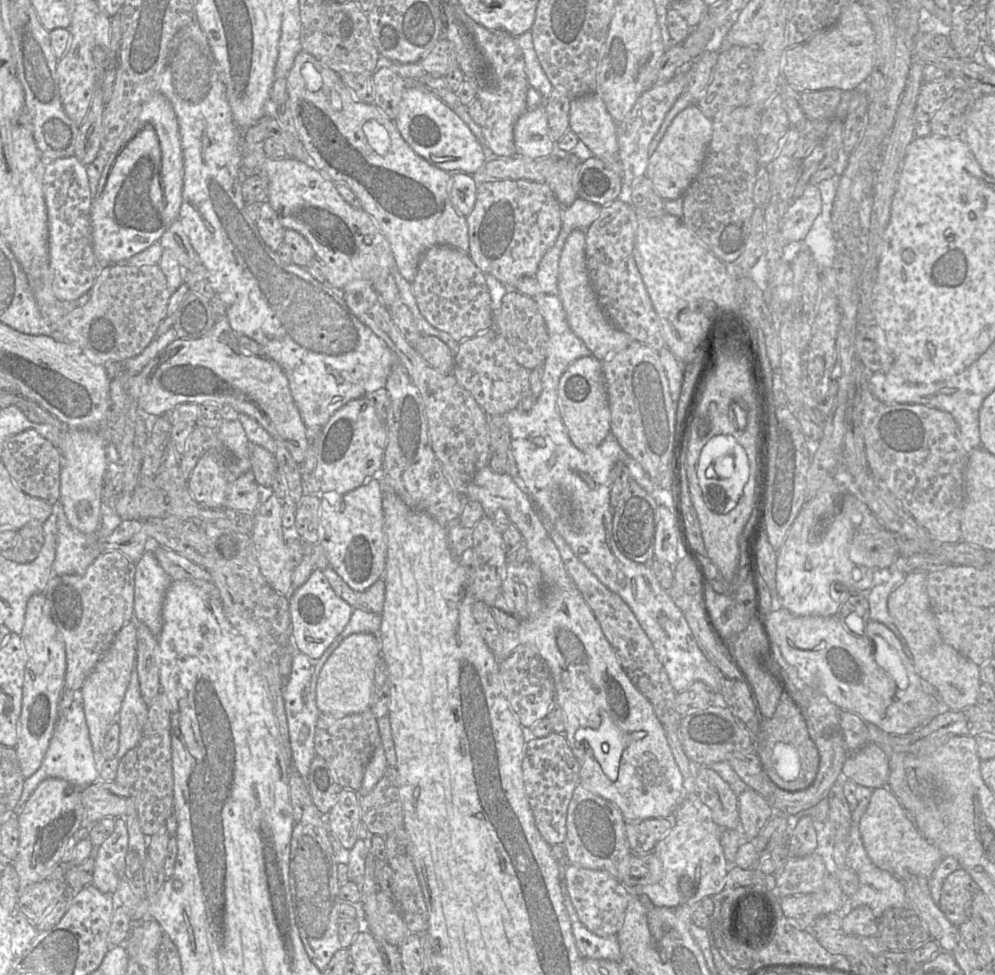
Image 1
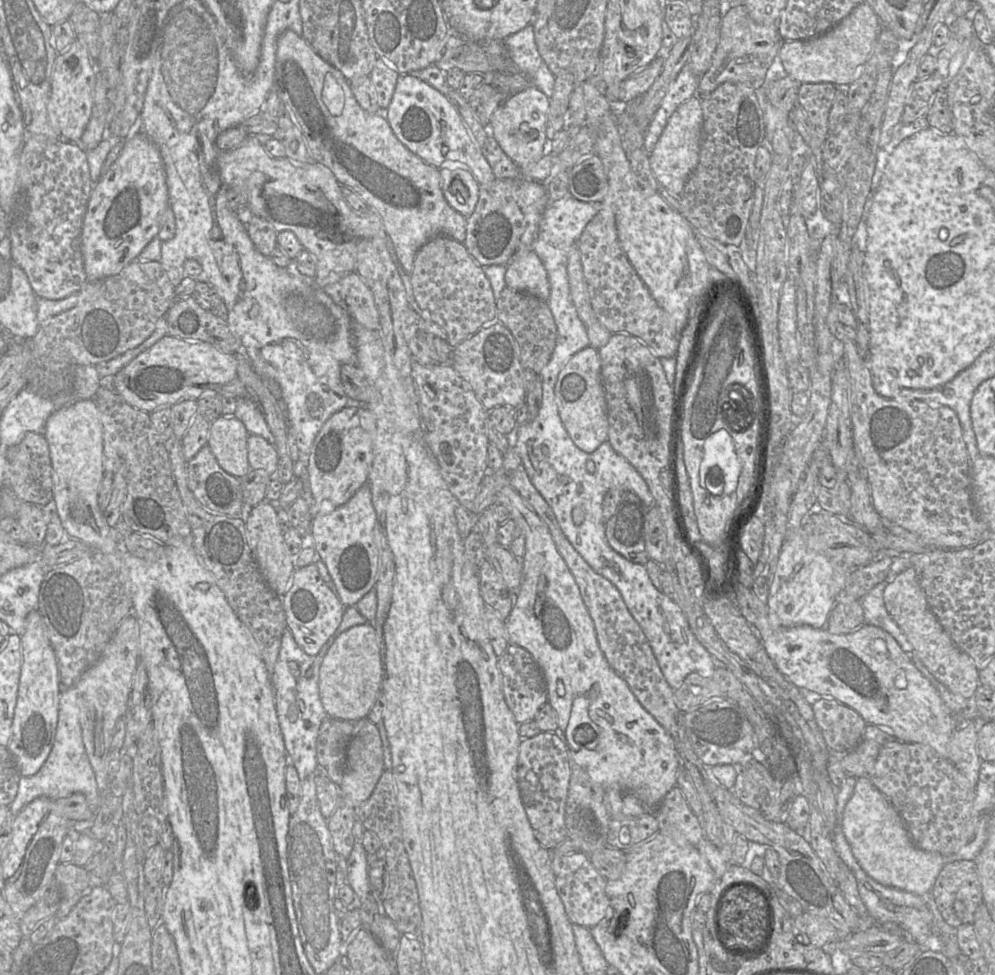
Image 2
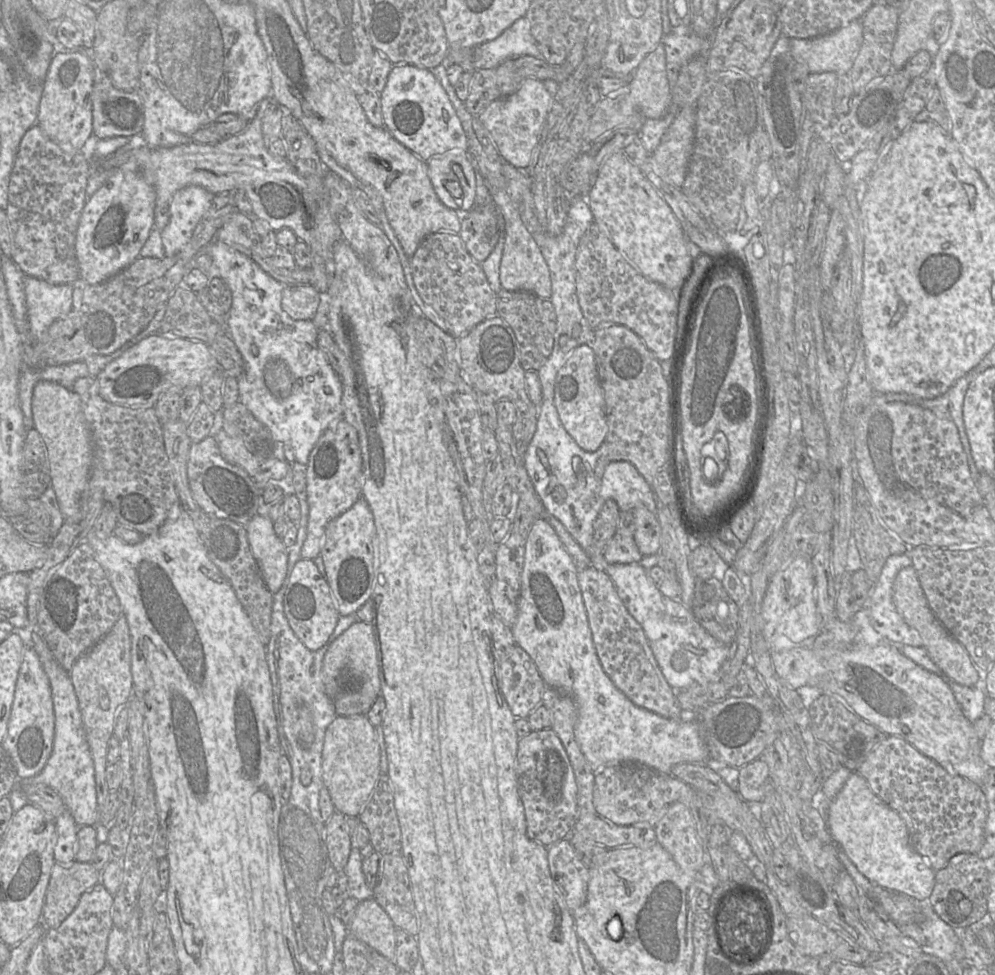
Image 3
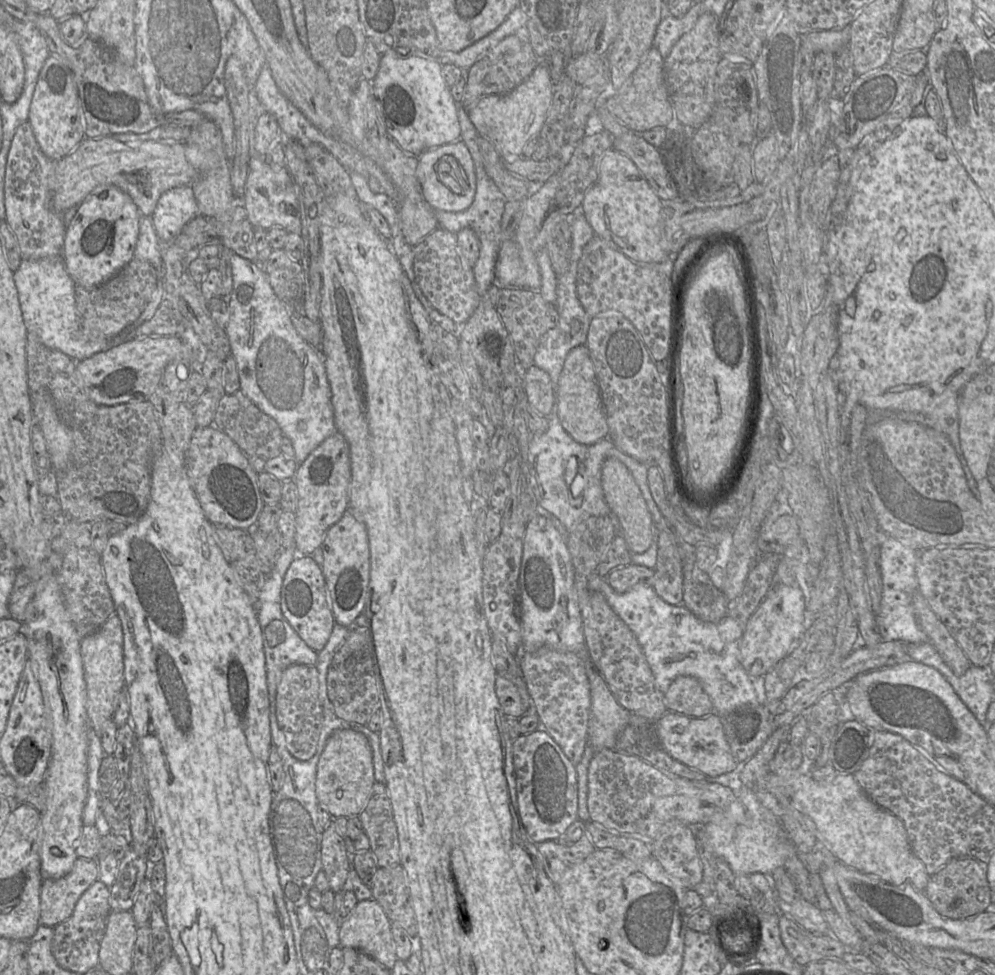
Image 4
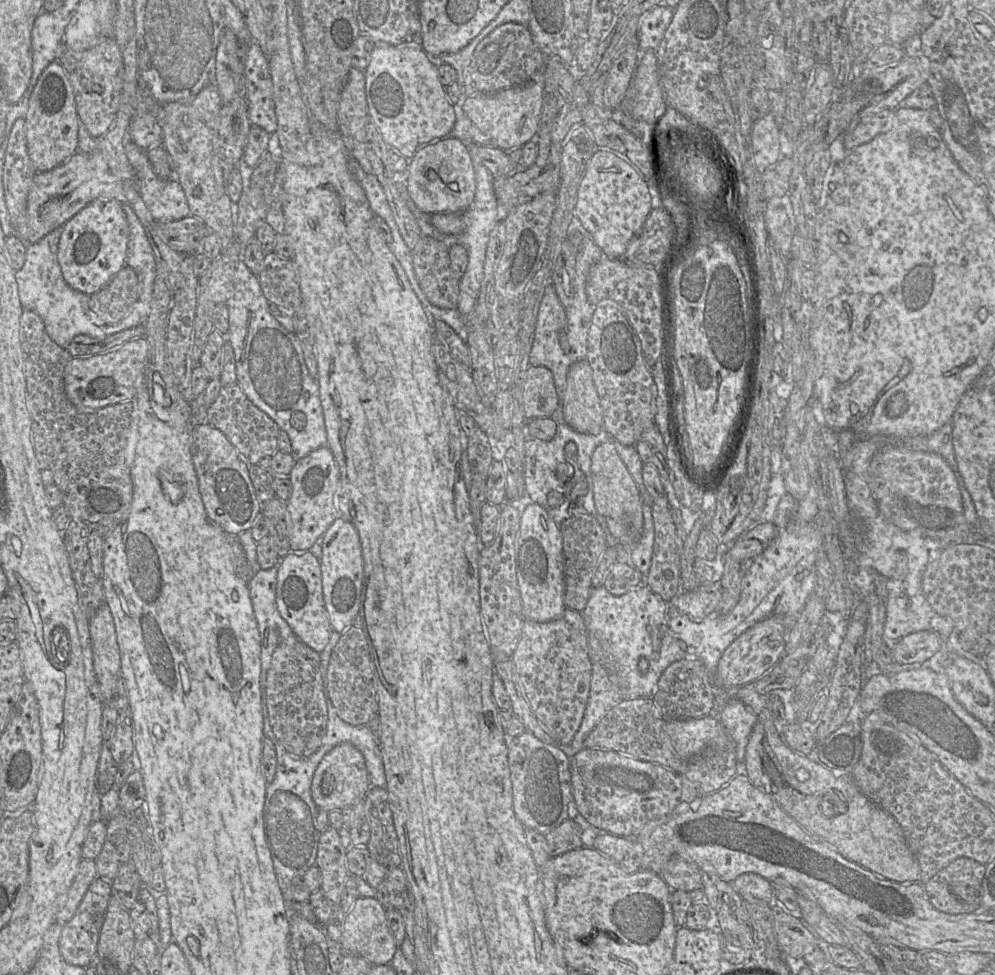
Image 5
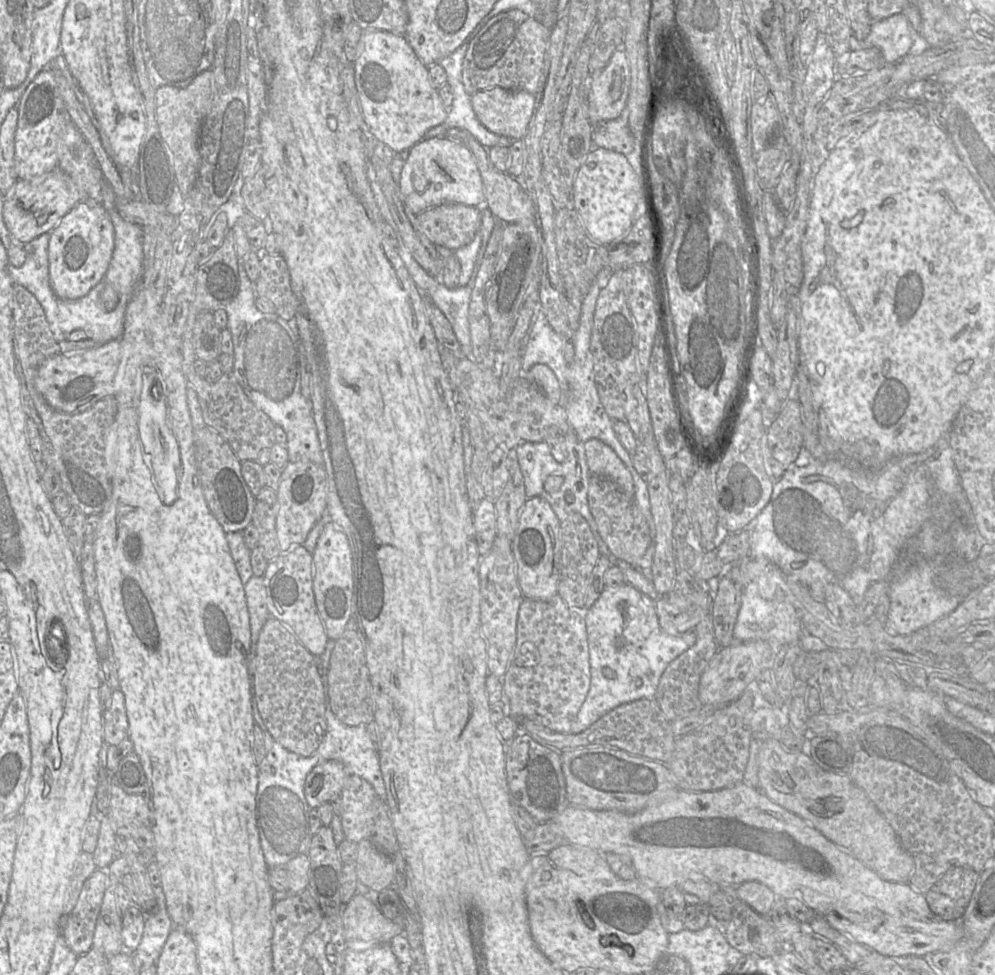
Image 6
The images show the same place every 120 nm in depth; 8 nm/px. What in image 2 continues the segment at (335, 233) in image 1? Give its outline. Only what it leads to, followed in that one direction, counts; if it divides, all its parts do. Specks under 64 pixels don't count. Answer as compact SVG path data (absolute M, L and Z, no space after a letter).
M249 135L238 147L221 150L216 167L228 188L244 189L254 215L270 222L277 232L292 231L303 247L317 258L314 283L320 288L355 272L357 245L361 239L380 237L386 240L380 215L375 210L355 212L345 200L333 172L318 162L292 161L270 155L256 135Z

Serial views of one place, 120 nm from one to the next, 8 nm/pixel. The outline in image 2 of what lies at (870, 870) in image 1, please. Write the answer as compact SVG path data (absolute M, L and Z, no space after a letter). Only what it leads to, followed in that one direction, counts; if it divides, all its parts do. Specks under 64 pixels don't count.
M847 776L840 788L836 789L836 822L832 831L832 842L835 850L845 865L854 874L858 884L858 892L869 913L877 924L895 923L909 933L910 939L917 943L922 949L932 949L931 951L943 951L940 937L933 932L934 915L921 896L908 891L893 887L884 886L869 877L855 859L851 847L843 833L842 818L845 806L851 798L857 778Z

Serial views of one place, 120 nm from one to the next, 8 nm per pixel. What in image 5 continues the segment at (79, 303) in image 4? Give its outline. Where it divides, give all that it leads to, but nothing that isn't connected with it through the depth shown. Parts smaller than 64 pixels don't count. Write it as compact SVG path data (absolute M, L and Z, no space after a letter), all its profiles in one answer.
M126 265L105 287L89 295L88 316L98 326L116 324L130 312L140 293L137 273Z

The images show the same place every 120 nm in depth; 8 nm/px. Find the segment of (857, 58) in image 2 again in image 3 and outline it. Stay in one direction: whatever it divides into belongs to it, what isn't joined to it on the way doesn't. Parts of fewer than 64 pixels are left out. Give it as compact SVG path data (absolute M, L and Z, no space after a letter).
M854 19L827 34L810 38L791 38L790 48L796 62L805 63L809 71L848 73L863 42L861 19Z

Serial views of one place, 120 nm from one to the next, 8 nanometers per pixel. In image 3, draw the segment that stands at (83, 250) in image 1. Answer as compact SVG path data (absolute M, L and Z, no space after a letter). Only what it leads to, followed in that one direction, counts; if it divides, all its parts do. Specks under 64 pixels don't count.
M38 124L31 126L21 139L10 175L5 212L11 229L11 258L26 276L54 285L73 284L80 278L75 241L81 212L86 204L91 161L81 150L63 148L49 139Z

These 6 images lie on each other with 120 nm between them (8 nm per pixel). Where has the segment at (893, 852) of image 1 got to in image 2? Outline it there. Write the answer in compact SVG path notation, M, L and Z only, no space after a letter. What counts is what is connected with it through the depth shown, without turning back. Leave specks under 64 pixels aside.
M867 777L856 781L843 812L842 829L861 868L884 886L926 896L945 865L944 855L915 846L899 812Z

